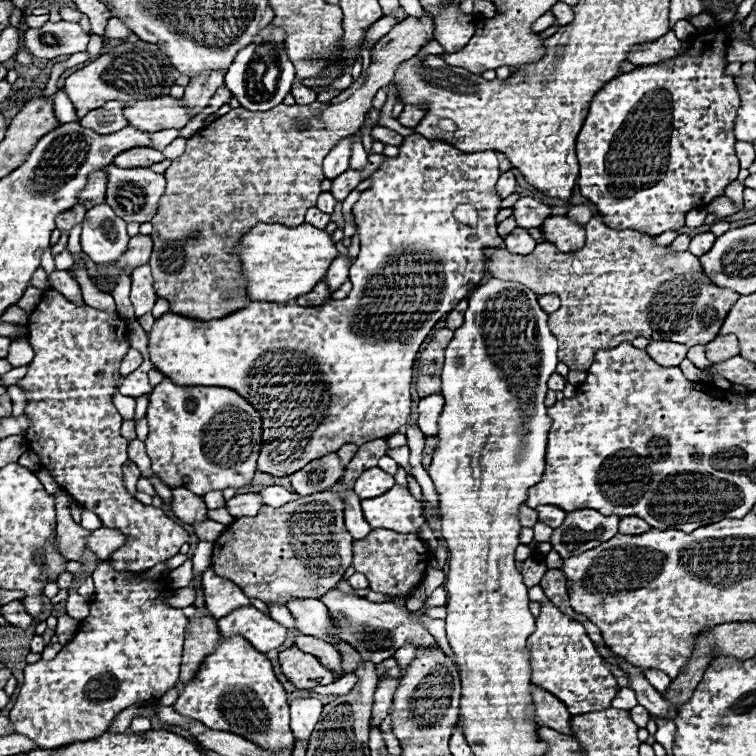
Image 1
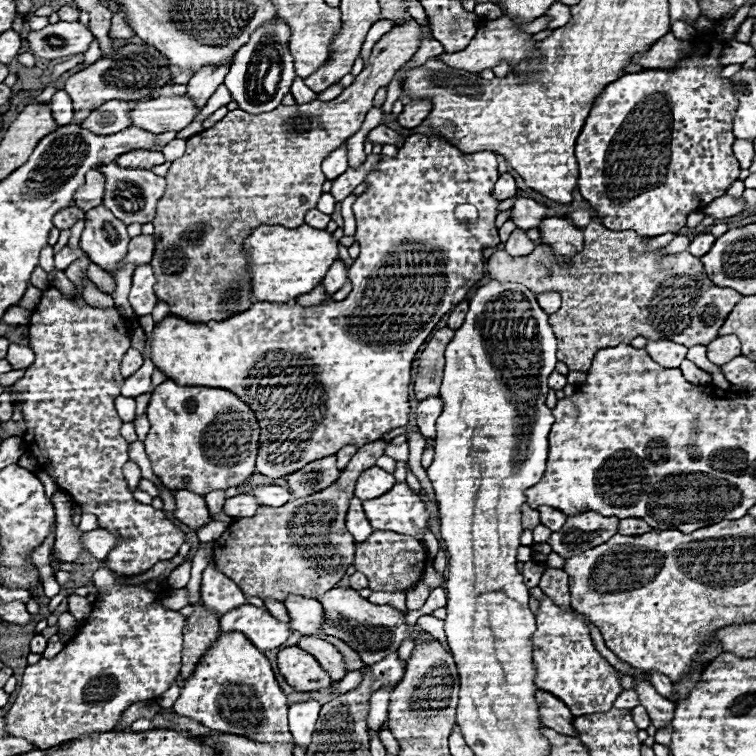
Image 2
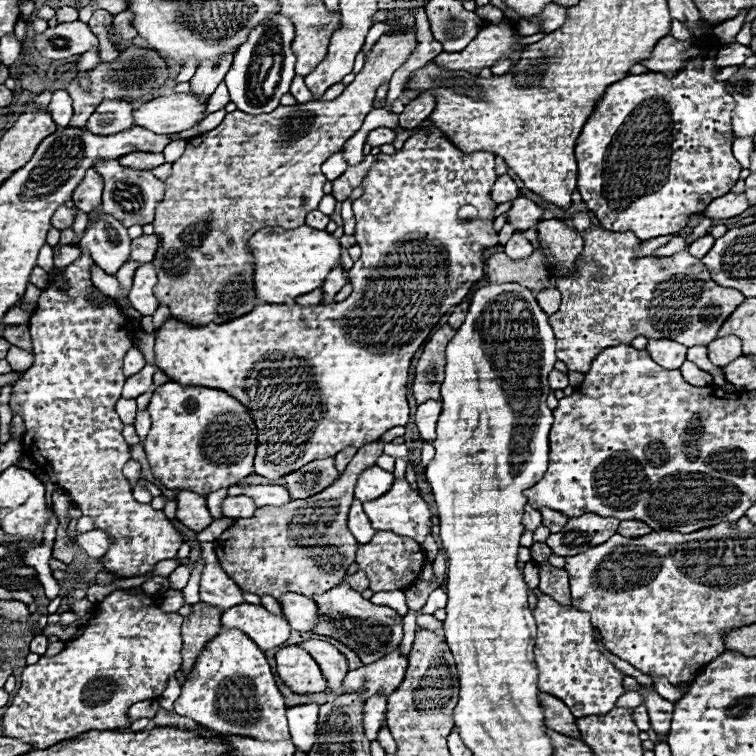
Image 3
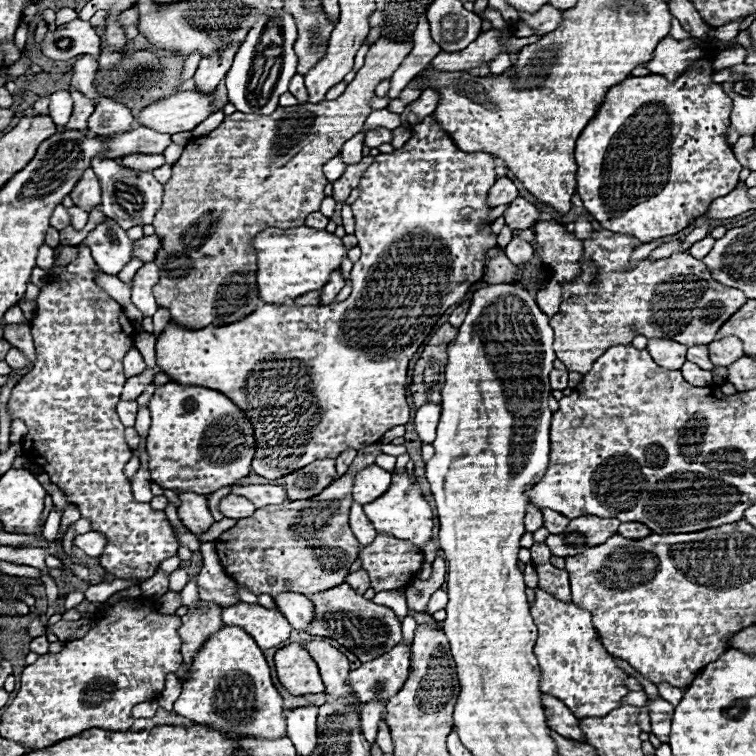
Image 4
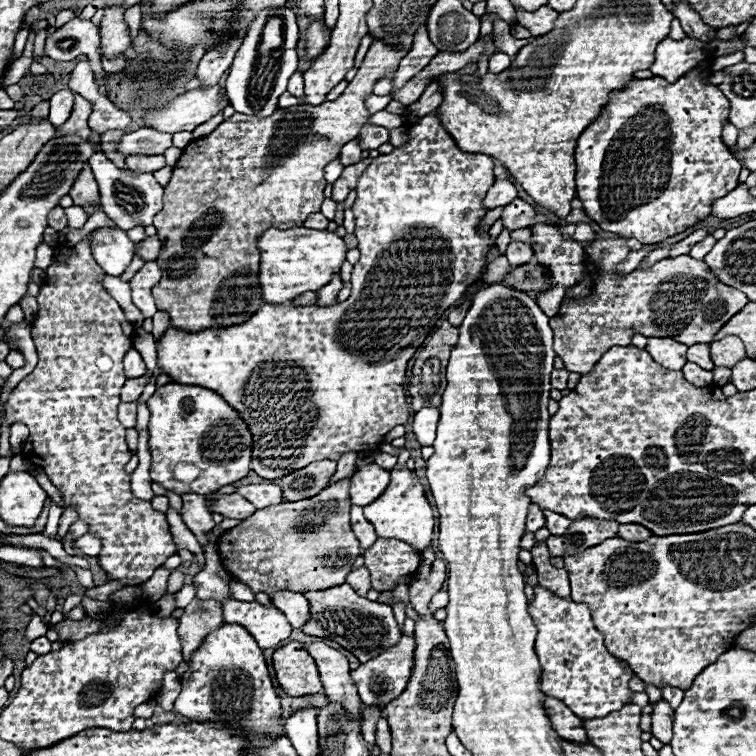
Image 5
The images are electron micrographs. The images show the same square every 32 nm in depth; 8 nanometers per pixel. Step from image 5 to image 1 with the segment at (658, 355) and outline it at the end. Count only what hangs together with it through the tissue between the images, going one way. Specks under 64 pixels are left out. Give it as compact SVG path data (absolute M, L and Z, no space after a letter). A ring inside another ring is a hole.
M652 340L646 346L646 352L650 354L650 358L654 358L654 362L672 368L672 366L680 366L680 362L686 358L688 348L684 344L670 340Z

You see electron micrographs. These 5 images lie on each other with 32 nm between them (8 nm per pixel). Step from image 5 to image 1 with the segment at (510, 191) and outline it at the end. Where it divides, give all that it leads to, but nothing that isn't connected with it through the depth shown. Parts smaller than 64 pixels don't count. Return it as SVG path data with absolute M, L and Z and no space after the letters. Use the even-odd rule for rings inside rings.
M510 170L504 172L504 174L500 174L498 184L496 184L496 194L500 198L508 198L510 194L514 194L514 190L516 190L516 178L514 178L514 174Z

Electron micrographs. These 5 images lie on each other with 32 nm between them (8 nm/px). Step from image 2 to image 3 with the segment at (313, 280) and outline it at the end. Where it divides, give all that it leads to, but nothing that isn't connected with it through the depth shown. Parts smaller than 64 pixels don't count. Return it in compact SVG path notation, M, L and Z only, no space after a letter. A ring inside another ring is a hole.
M266 226L258 230L248 244L252 254L256 256L256 270L254 270L256 296L258 300L270 304L278 302L288 304L296 296L322 288L328 272L340 264L342 254L338 238L334 238L326 230L314 230L310 226L300 226L294 230Z

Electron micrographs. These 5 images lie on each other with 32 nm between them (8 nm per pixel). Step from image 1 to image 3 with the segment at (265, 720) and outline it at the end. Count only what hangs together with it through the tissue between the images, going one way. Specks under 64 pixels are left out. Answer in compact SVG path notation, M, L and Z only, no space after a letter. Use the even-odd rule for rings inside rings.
M238 628L220 630L200 652L194 668L186 674L174 712L196 720L224 736L250 736L256 740L288 740L284 696L276 688L270 664L260 648Z

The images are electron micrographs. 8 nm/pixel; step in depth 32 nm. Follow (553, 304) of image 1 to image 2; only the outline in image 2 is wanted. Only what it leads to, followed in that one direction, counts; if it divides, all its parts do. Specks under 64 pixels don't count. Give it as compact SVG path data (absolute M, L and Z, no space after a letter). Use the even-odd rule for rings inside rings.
M546 292L536 295L540 308L546 312L546 314L554 314L561 306L561 297L558 292Z

